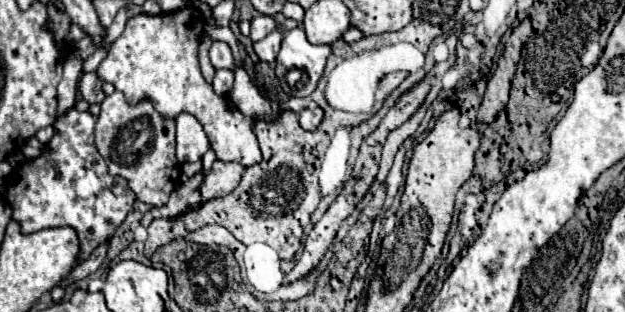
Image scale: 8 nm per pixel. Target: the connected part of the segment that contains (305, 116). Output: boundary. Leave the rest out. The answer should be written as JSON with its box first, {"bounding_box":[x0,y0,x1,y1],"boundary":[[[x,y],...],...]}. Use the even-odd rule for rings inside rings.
{"bounding_box":[298,104,322,130],"boundary":[[[312,104],[312,106],[308,106],[306,110],[302,110],[300,114],[298,114],[298,120],[300,120],[300,126],[304,128],[304,130],[316,130],[316,126],[320,124],[320,120],[322,120],[322,108],[320,106],[316,106],[316,104]]]}

